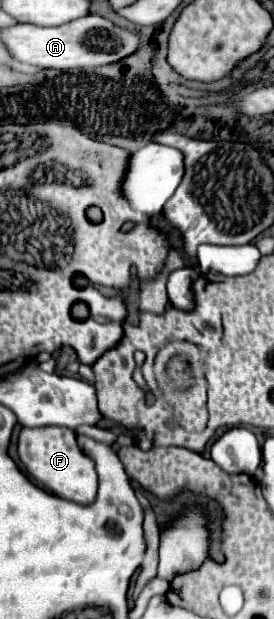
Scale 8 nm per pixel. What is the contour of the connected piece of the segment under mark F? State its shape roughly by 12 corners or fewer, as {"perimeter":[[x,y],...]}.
{"perimeter":[[23,427],[17,451],[40,487],[87,505],[95,461],[75,431]]}

